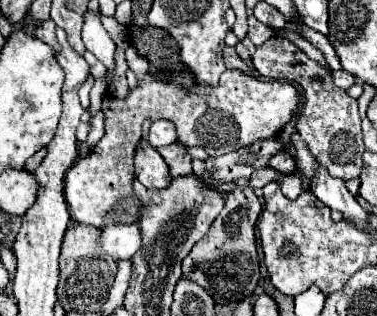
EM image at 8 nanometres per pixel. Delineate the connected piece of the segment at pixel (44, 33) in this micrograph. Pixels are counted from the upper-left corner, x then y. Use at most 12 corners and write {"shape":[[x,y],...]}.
{"shape":[[39,23],[35,37],[53,45],[55,23]]}

